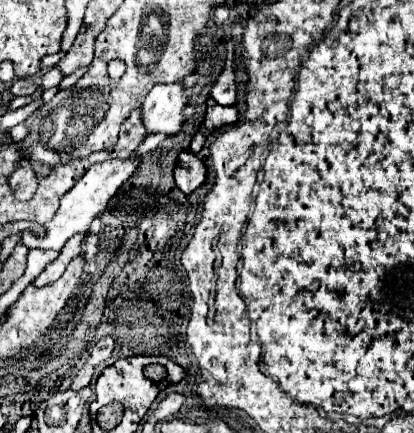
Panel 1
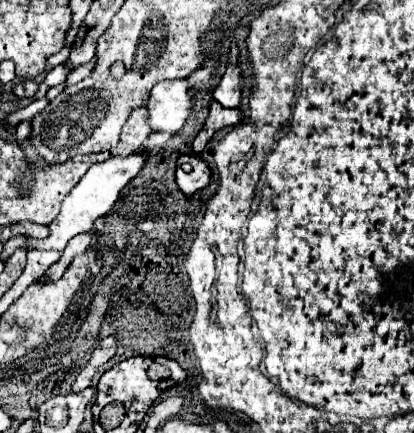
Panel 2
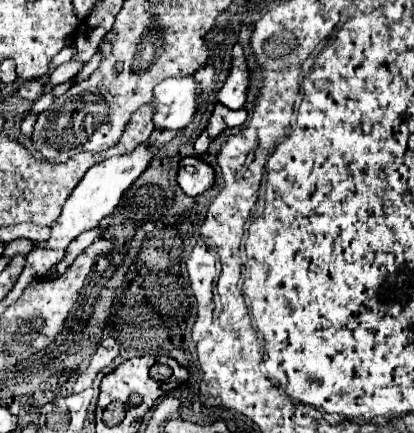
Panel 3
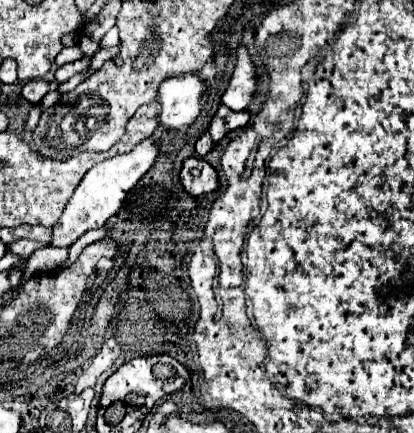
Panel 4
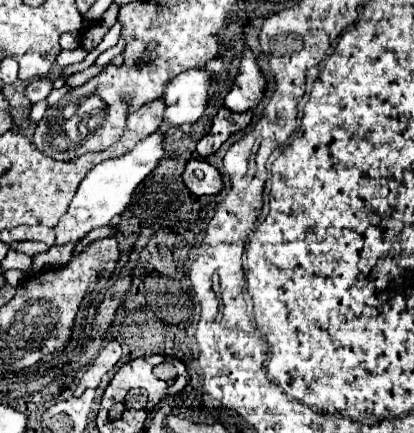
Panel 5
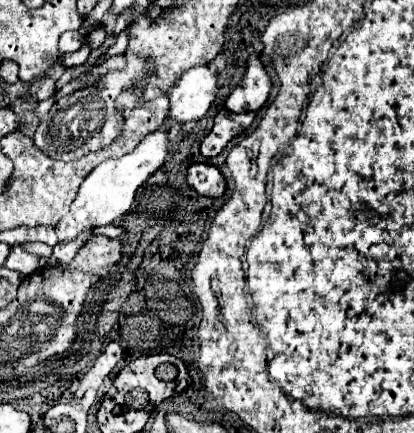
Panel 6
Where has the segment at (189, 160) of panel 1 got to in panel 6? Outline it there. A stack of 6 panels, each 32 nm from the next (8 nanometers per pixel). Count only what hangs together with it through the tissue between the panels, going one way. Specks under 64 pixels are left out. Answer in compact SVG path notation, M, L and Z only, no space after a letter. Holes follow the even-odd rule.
M192 162L186 170L186 182L198 194L210 198L222 196L226 188L226 180L220 174L220 170L208 162Z

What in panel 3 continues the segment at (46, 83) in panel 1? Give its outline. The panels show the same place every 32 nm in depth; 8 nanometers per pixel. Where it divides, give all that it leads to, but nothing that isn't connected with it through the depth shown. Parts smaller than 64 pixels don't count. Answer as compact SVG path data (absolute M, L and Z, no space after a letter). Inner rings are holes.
M66 62L66 64L60 64L54 72L50 72L50 76L48 76L48 84L52 84L52 86L56 86L56 84L62 84L62 82L68 82L80 68L82 68L84 64L80 64L80 62Z

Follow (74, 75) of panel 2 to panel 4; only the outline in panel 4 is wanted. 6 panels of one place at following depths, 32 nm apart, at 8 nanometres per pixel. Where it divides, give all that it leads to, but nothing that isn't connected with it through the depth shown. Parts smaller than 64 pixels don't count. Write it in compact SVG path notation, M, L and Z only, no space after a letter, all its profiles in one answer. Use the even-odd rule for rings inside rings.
M117 46L108 49L99 49L99 51L97 51L95 55L92 57L88 70L90 72L97 71L102 67L102 65L104 64L104 62L106 62L106 60L113 58L114 56L116 56L116 54L118 54Z

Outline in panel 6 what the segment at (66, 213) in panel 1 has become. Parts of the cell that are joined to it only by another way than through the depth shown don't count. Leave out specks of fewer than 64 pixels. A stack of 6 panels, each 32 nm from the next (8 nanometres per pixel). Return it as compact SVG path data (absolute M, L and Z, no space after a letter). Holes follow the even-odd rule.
M160 128L154 134L148 134L130 154L124 154L122 158L114 158L114 160L104 160L102 164L98 164L82 182L70 206L70 212L62 216L62 220L58 222L56 226L58 242L72 240L82 232L88 232L98 226L106 226L116 218L124 216L134 202L134 194L138 186L144 184L146 178L166 162L166 154L168 154L168 138L166 138L166 130Z

